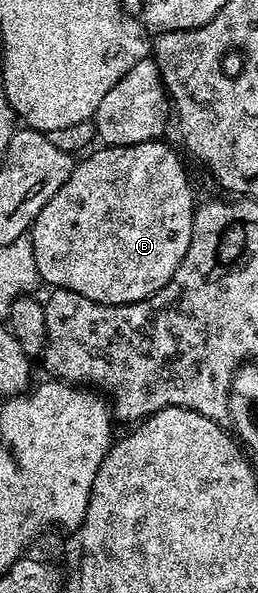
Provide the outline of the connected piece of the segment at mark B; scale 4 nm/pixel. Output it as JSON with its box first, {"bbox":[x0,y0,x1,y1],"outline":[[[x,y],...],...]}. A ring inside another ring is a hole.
{"bbox":[30,139,194,304],"outline":[[[159,139],[141,144],[100,146],[73,167],[62,190],[42,206],[30,229],[34,262],[45,285],[65,288],[94,302],[129,304],[150,298],[150,294],[162,290],[174,278],[174,270],[182,266],[182,258],[190,250],[194,203],[192,184],[180,156],[164,143]]]}

